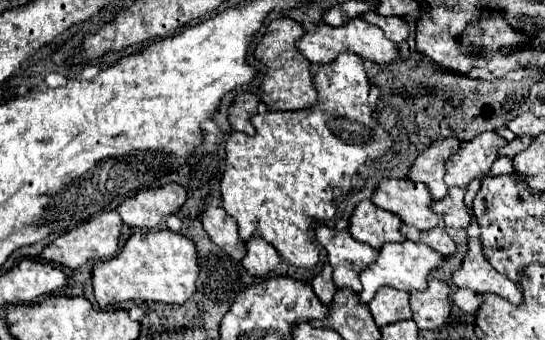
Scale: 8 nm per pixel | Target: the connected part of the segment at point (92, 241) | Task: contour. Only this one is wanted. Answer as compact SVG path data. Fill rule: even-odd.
M105 212L105 214L97 214L95 218L91 218L89 222L83 222L79 226L75 226L73 230L65 232L63 236L59 236L55 242L51 242L43 252L41 258L55 262L59 266L67 266L71 270L77 270L81 266L85 266L89 260L109 260L115 258L115 254L119 254L119 236L121 236L121 228L123 228L123 220L119 216L119 212Z

